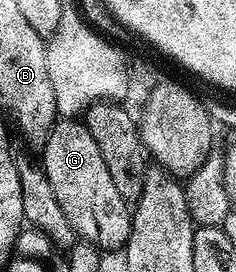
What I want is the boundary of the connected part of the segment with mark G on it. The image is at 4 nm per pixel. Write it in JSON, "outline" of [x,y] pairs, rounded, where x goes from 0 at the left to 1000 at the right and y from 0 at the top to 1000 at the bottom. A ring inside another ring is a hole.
{"outline":[[[263,434],[203,493],[195,526],[174,533],[178,588],[169,614],[220,669],[237,743],[297,805],[297,835],[343,879],[386,882],[436,919],[500,919],[551,875],[559,805],[542,739],[492,699],[458,610],[424,570],[407,507],[364,474],[360,452],[331,434]]]}

